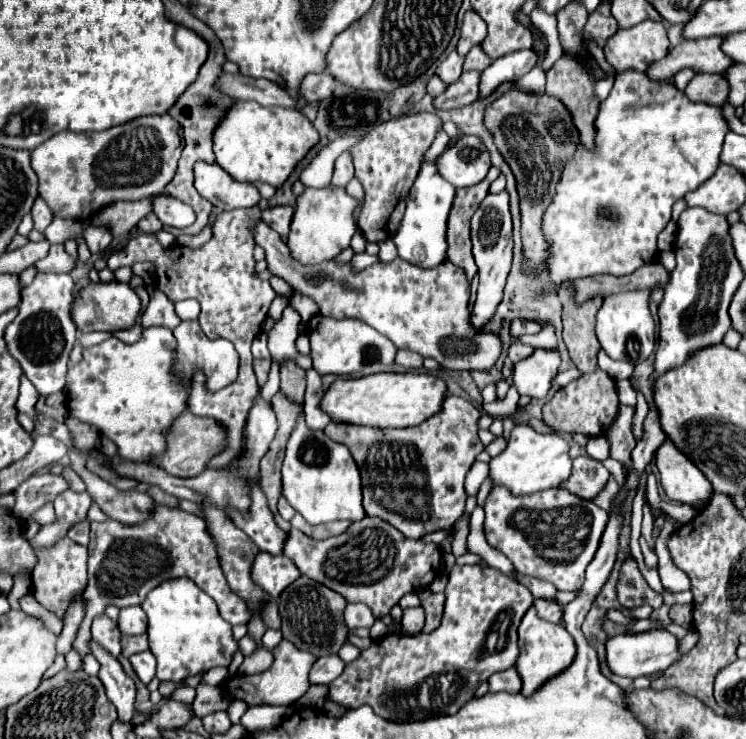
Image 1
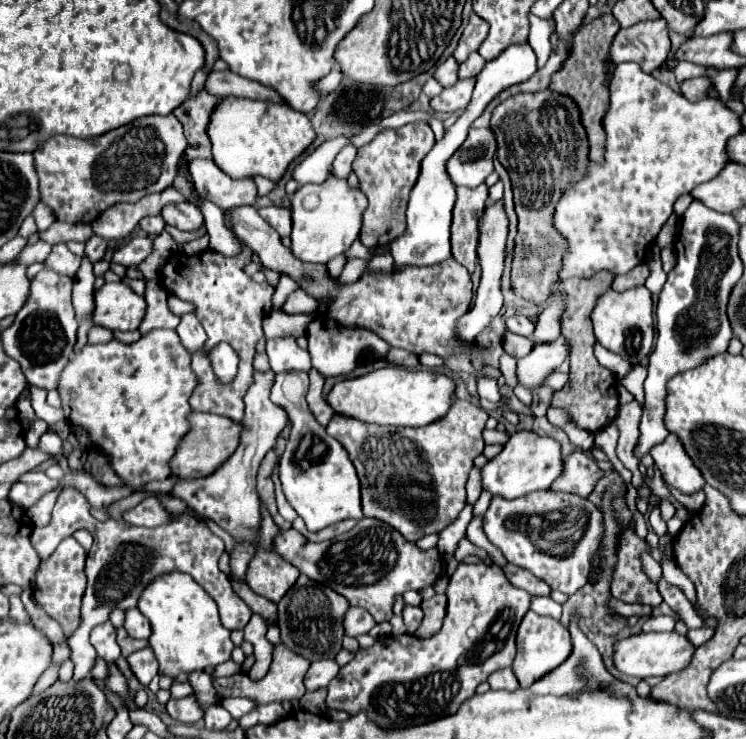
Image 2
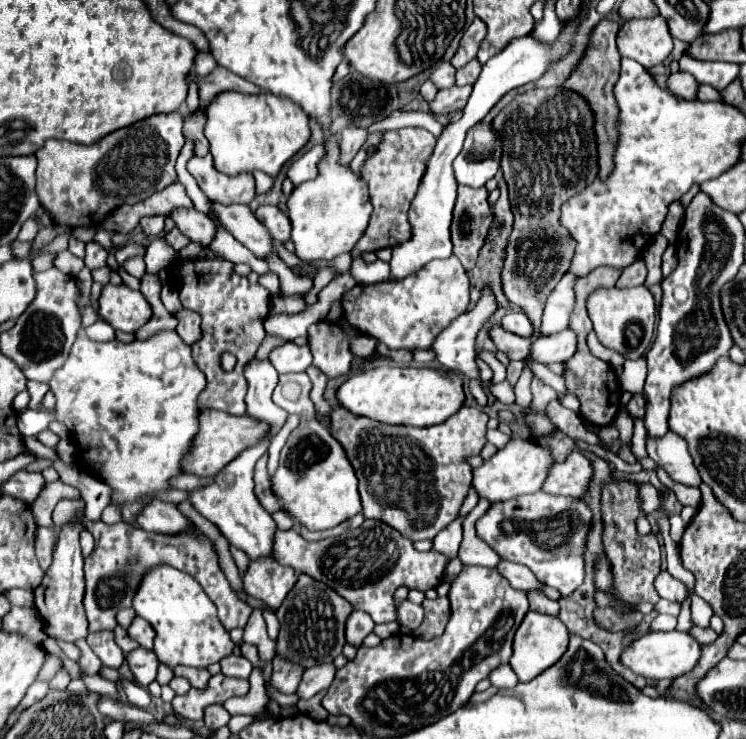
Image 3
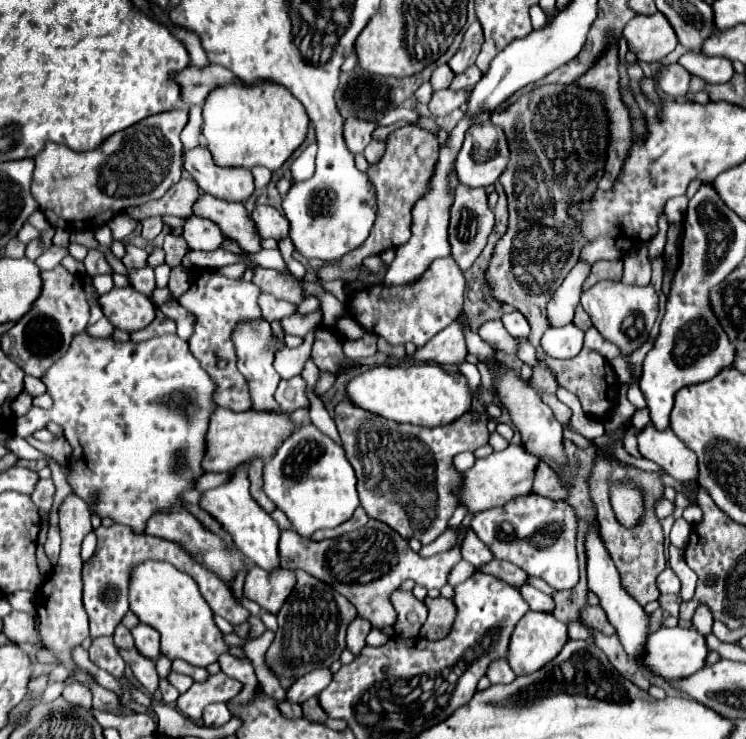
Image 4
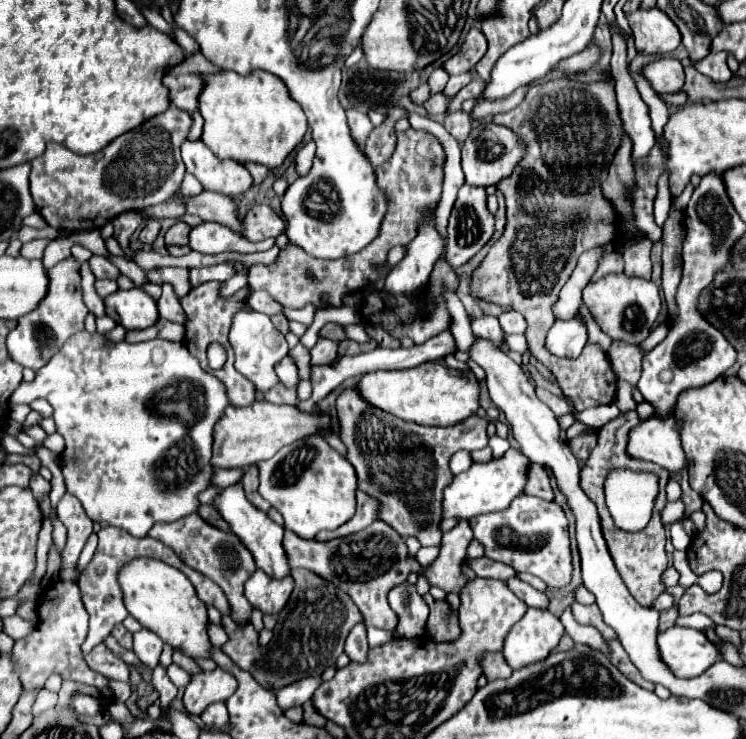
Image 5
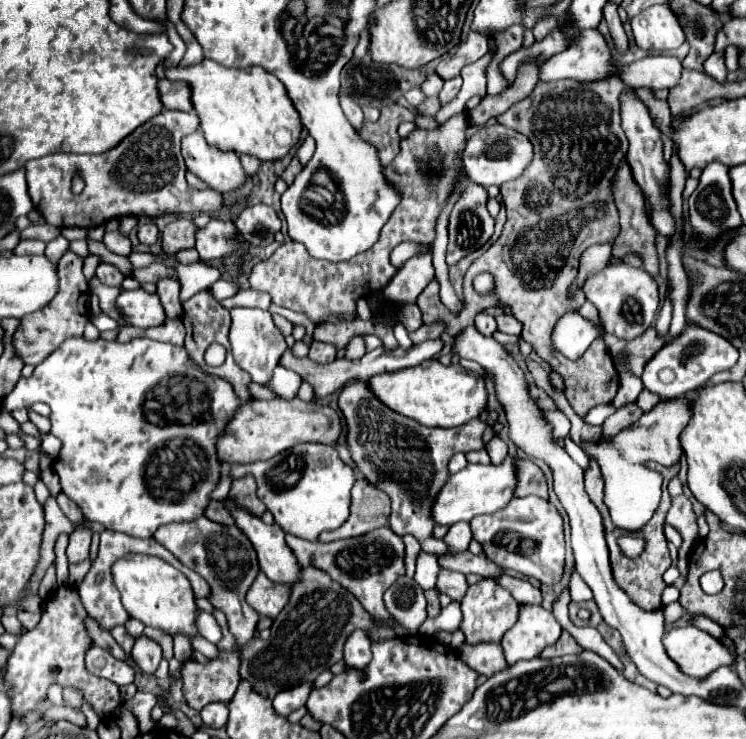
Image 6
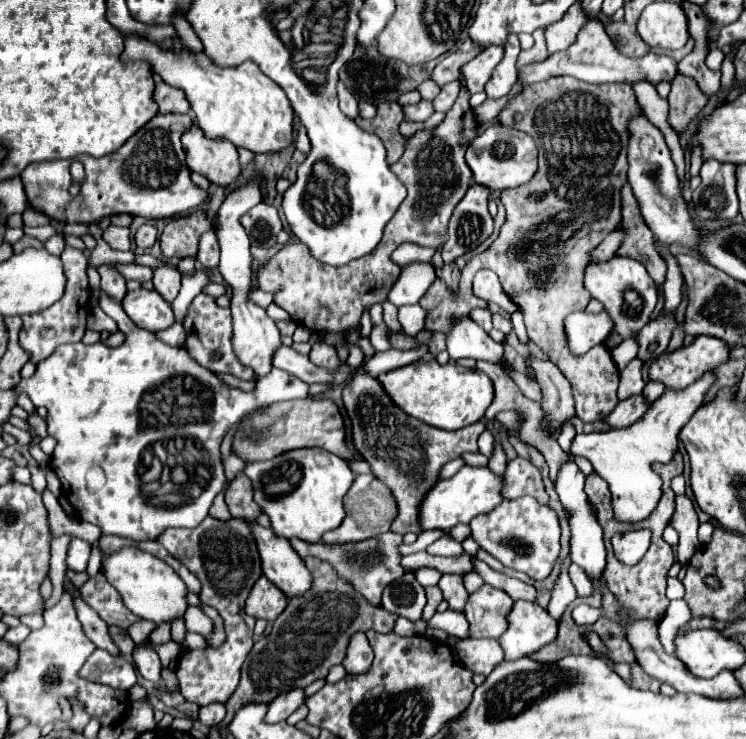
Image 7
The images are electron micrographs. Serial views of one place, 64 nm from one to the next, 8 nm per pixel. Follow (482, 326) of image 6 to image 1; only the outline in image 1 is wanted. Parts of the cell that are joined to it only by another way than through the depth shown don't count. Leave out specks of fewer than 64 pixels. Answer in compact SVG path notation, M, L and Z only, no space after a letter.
M514 340L514 342L510 344L510 348L508 348L508 358L510 358L512 362L520 362L520 360L532 356L532 352L534 352L534 350L532 350L530 346L520 344L518 340Z

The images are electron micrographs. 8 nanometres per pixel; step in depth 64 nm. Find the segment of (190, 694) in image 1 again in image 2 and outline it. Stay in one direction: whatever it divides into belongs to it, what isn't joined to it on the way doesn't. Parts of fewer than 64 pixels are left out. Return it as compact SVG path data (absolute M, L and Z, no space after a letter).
M174 680L172 688L170 688L172 698L186 698L186 696L190 696L192 692L194 692L194 690L192 690L192 686L190 686L188 682L178 682L178 680Z

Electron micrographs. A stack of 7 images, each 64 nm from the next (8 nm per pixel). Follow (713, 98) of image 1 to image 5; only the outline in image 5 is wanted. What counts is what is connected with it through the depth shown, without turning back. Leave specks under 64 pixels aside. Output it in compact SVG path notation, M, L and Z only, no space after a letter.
M660 58L644 68L644 76L650 80L658 94L674 94L684 86L684 68L676 58Z

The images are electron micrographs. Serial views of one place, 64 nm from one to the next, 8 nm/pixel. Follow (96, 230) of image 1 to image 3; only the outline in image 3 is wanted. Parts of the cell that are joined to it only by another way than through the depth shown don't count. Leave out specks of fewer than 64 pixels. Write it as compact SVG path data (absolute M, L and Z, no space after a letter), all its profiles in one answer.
M88 242L86 244L86 258L84 258L84 262L86 262L86 266L90 270L104 266L106 258L108 258L108 252L106 252L106 248L102 244L98 244L98 242Z

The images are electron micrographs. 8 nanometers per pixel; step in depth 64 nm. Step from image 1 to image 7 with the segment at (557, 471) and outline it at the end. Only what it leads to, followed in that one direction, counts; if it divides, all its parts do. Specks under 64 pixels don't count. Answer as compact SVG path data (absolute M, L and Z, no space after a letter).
M464 466L456 476L448 480L440 480L440 484L436 484L432 492L428 492L428 496L424 498L424 504L420 506L420 526L424 530L440 528L448 532L458 522L468 524L474 516L492 512L504 500L502 490L504 490L504 476L494 474L488 466L484 468Z

